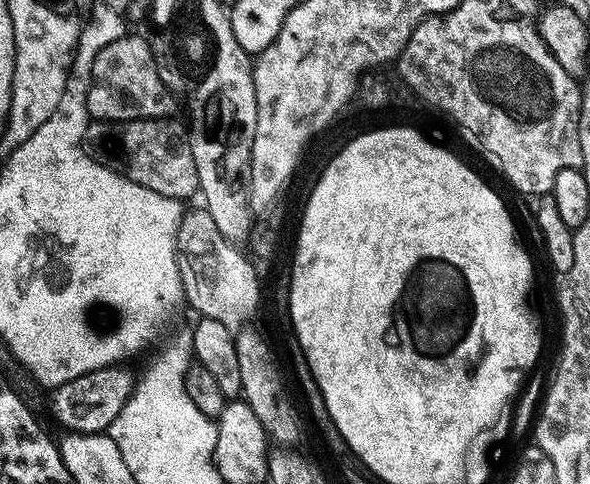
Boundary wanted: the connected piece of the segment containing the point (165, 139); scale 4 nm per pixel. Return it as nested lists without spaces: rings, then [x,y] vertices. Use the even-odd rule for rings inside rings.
[[[176,117],[136,118],[130,122],[98,122],[90,121],[85,133],[84,145],[89,155],[99,164],[111,168],[135,184],[143,184],[143,188],[151,188],[151,192],[159,192],[159,196],[188,200],[192,194],[198,193],[197,173],[195,172],[195,156],[191,156],[191,144],[184,125],[176,122]]]

